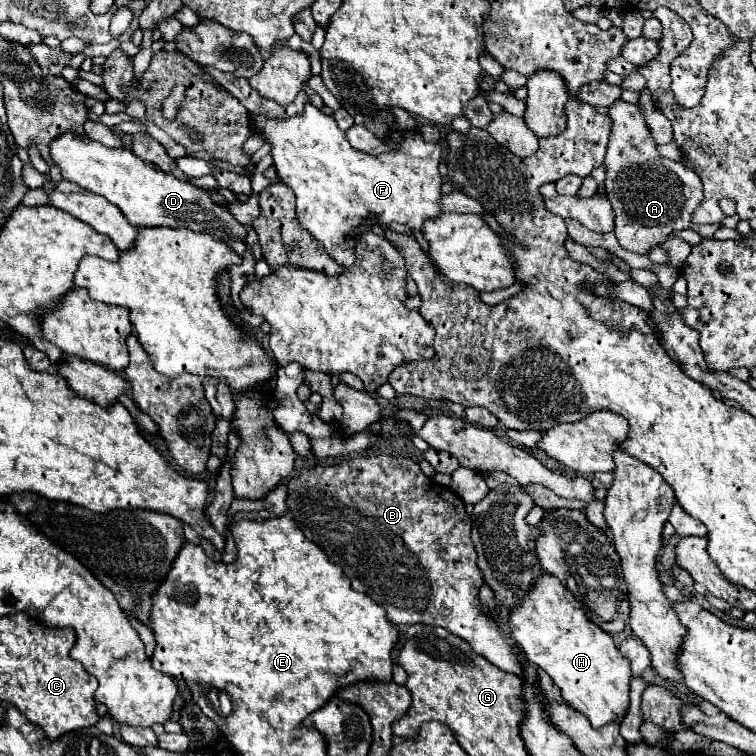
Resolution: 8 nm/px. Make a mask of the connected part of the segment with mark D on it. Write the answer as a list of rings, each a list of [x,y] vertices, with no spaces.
[[[66,132],[50,144],[50,154],[60,168],[64,180],[82,186],[94,194],[104,196],[116,204],[128,222],[136,228],[188,228],[192,232],[204,232],[216,236],[216,240],[244,240],[246,228],[220,204],[210,198],[210,192],[190,182],[164,174],[154,164],[144,162],[128,148],[108,148],[86,136]]]

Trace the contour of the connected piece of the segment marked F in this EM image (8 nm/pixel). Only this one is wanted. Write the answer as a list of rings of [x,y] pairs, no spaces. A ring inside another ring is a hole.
[[[306,104],[302,116],[286,120],[266,120],[252,116],[252,128],[264,134],[272,146],[274,168],[280,180],[296,194],[296,214],[300,224],[326,248],[326,252],[344,268],[354,264],[356,228],[368,224],[386,228],[388,224],[404,224],[412,232],[420,232],[426,220],[438,218],[442,200],[442,174],[438,170],[442,148],[424,142],[422,136],[404,134],[400,150],[372,156],[354,150],[344,138],[344,130],[322,110]]]

